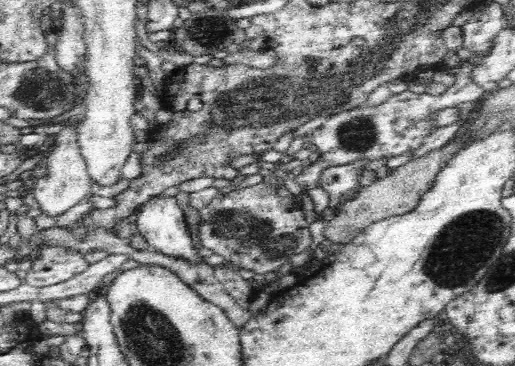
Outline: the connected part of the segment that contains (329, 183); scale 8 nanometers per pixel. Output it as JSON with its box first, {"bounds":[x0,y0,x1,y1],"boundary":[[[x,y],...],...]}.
{"bounds":[318,161,368,208],"boundary":[[[359,161],[352,165],[336,166],[323,172],[318,185],[328,191],[330,208],[338,206],[344,194],[356,188],[367,164],[368,161]]]}

